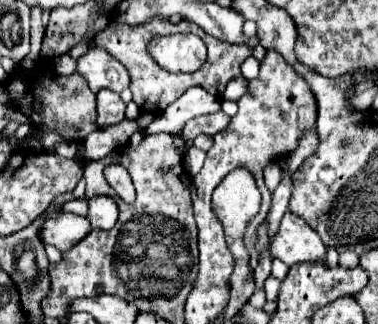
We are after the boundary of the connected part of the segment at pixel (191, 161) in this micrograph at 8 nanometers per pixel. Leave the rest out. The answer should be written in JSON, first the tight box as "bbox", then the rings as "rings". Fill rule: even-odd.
{"bbox":[184,146,206,176],"rings":[[[190,146],[190,150],[184,156],[184,168],[186,168],[186,172],[192,174],[192,176],[196,176],[198,170],[204,166],[204,158],[206,158],[204,150],[200,150],[196,146]]]}

